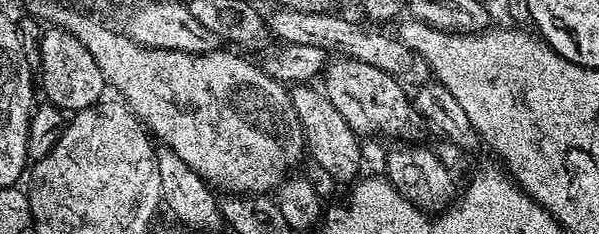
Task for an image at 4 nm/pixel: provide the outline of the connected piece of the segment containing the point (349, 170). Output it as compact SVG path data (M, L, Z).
M297 85L292 88L291 100L297 111L298 120L302 123L303 135L307 139L308 154L333 180L339 183L352 184L363 169L364 161L361 157L362 147L360 138L349 128L348 122L333 108L327 95L311 85Z

